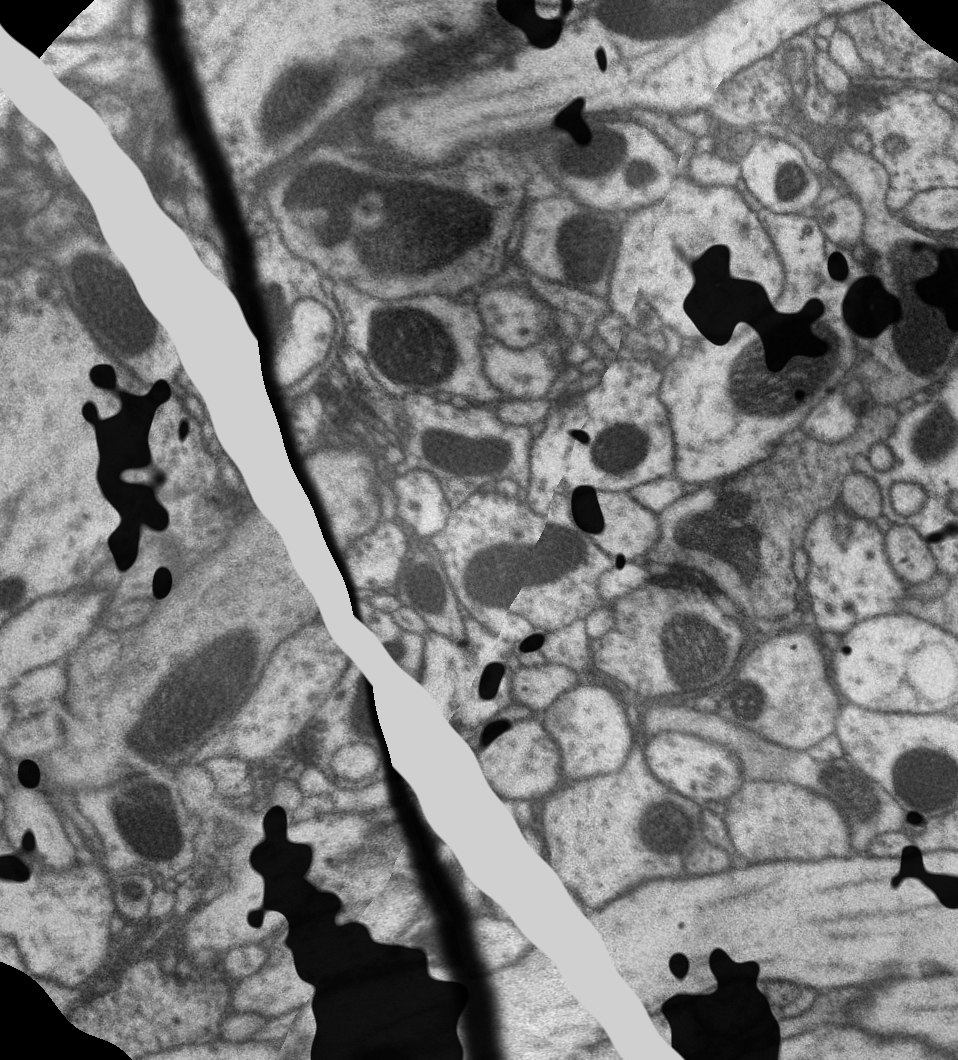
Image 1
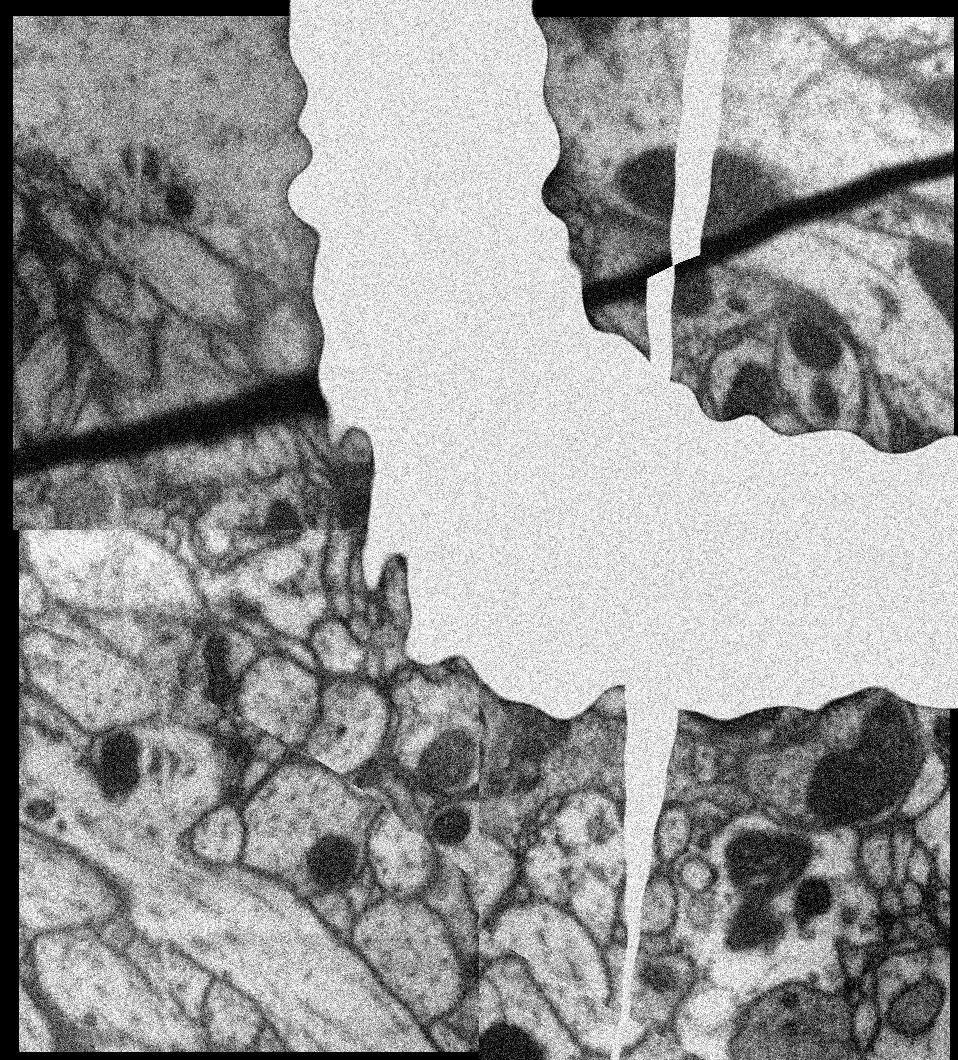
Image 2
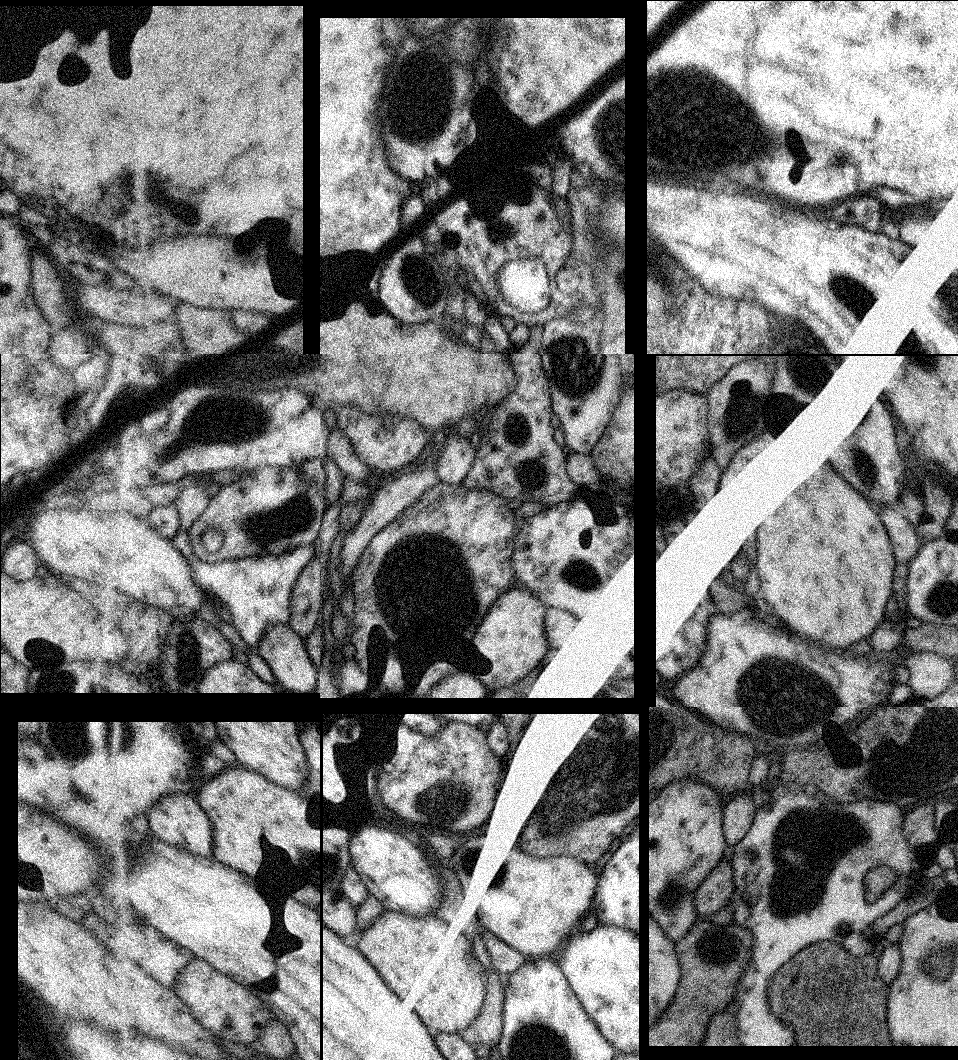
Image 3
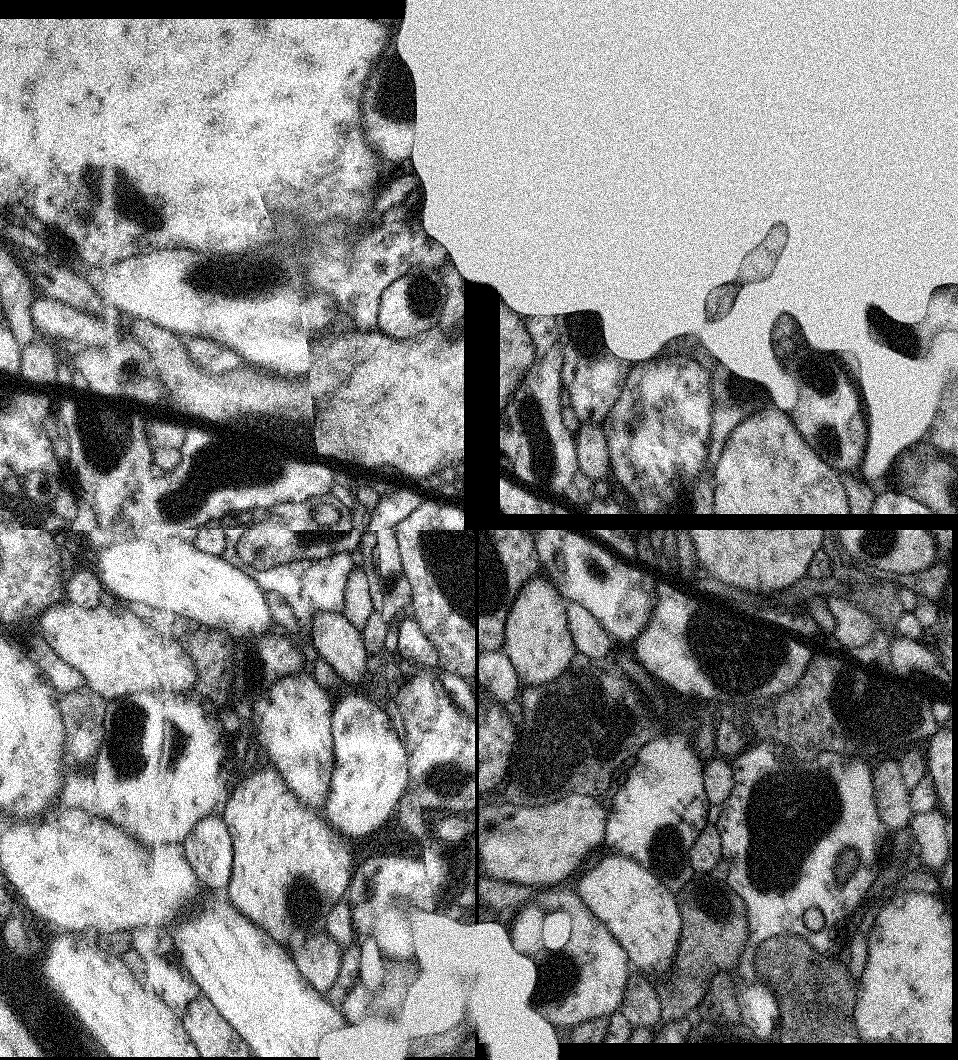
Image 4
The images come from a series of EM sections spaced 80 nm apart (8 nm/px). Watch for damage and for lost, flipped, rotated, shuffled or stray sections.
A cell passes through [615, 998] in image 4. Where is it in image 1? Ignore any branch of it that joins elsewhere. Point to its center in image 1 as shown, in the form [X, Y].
[929, 762]

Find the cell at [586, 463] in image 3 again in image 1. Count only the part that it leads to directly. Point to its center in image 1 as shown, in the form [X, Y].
[517, 410]

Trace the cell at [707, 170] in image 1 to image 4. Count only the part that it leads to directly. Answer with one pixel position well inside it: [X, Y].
[863, 498]

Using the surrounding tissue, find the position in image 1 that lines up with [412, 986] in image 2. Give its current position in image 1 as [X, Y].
[822, 839]

